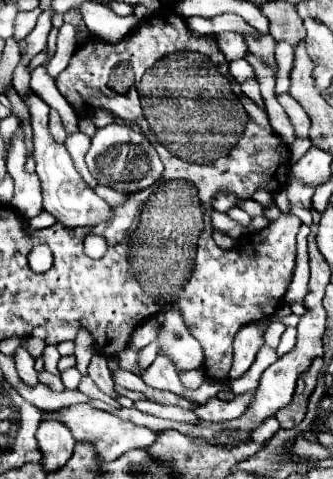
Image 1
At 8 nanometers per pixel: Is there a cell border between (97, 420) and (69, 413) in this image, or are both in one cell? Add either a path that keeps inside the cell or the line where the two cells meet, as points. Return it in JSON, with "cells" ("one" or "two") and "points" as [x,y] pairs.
{"cells":"one","points":[[83,420]]}

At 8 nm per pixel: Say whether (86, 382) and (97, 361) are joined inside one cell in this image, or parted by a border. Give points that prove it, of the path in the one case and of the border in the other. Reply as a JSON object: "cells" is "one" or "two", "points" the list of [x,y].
{"cells":"two","points":[[88,374],[95,382],[95,385],[99,389],[104,390],[114,400]]}

